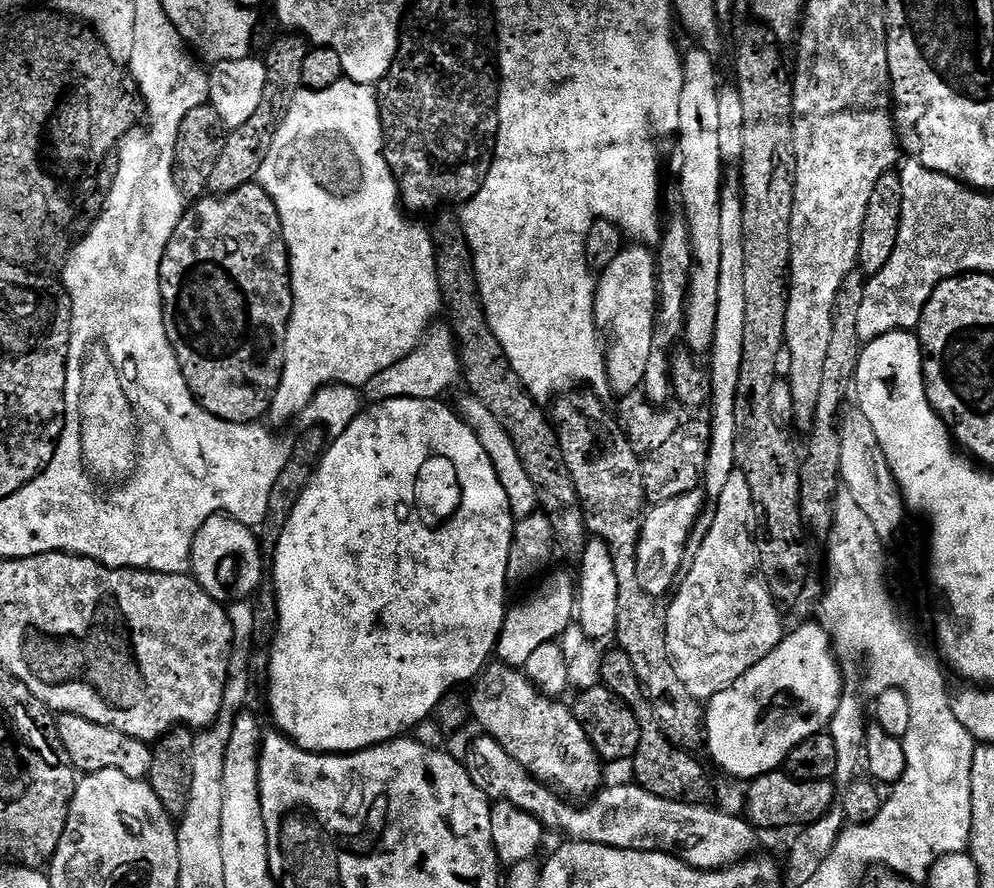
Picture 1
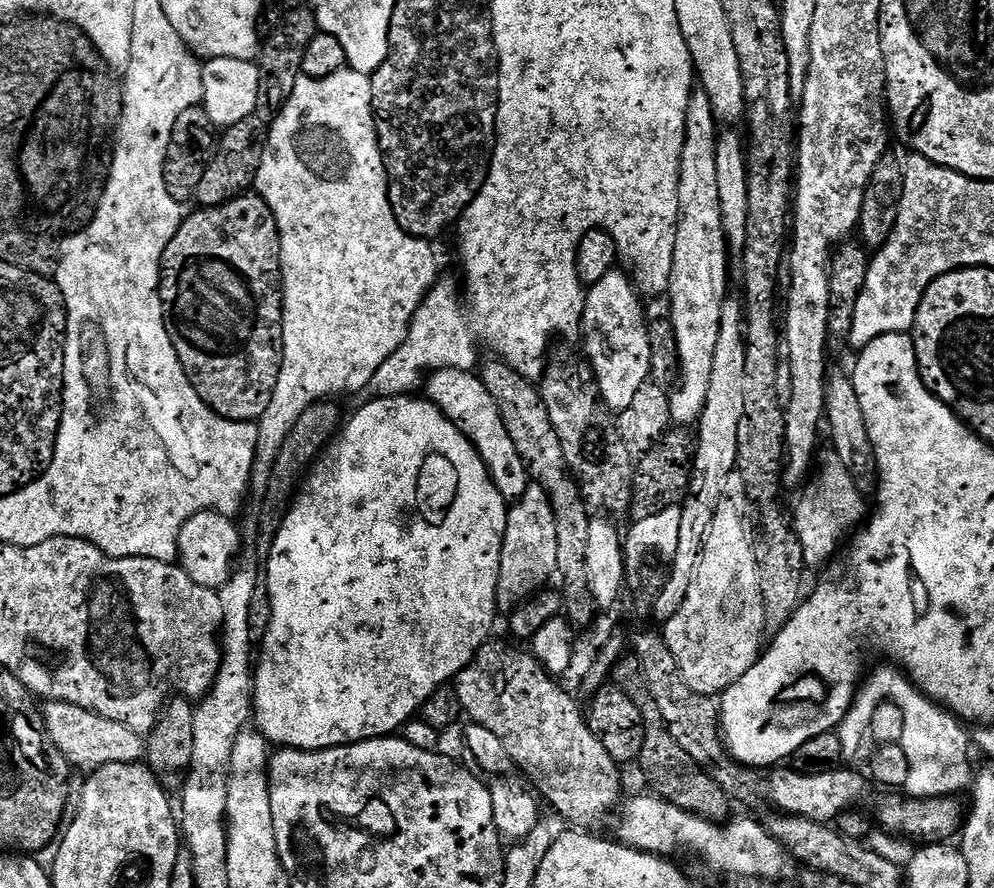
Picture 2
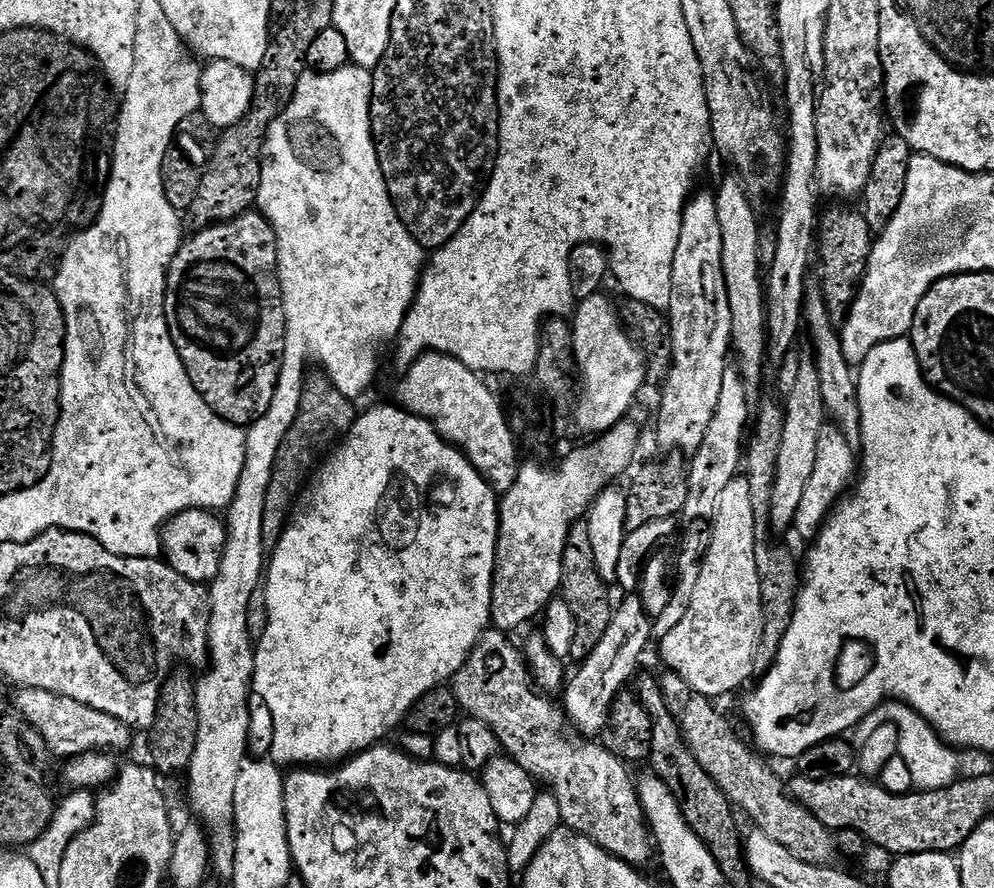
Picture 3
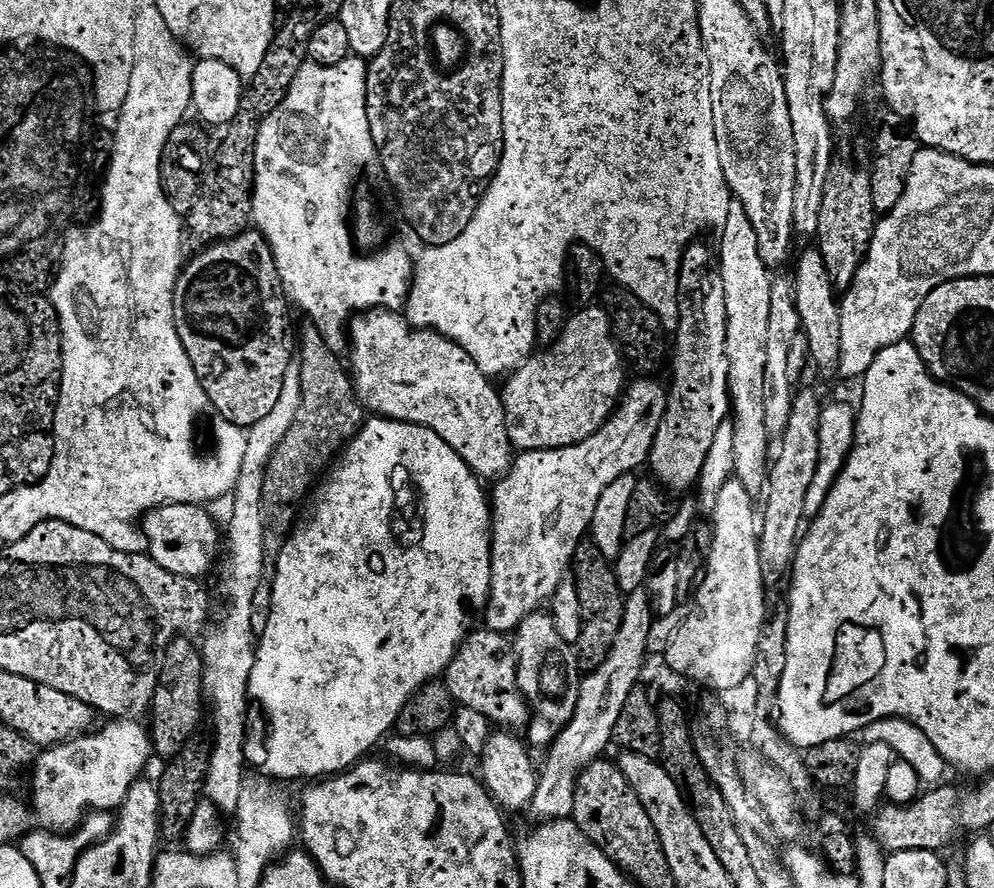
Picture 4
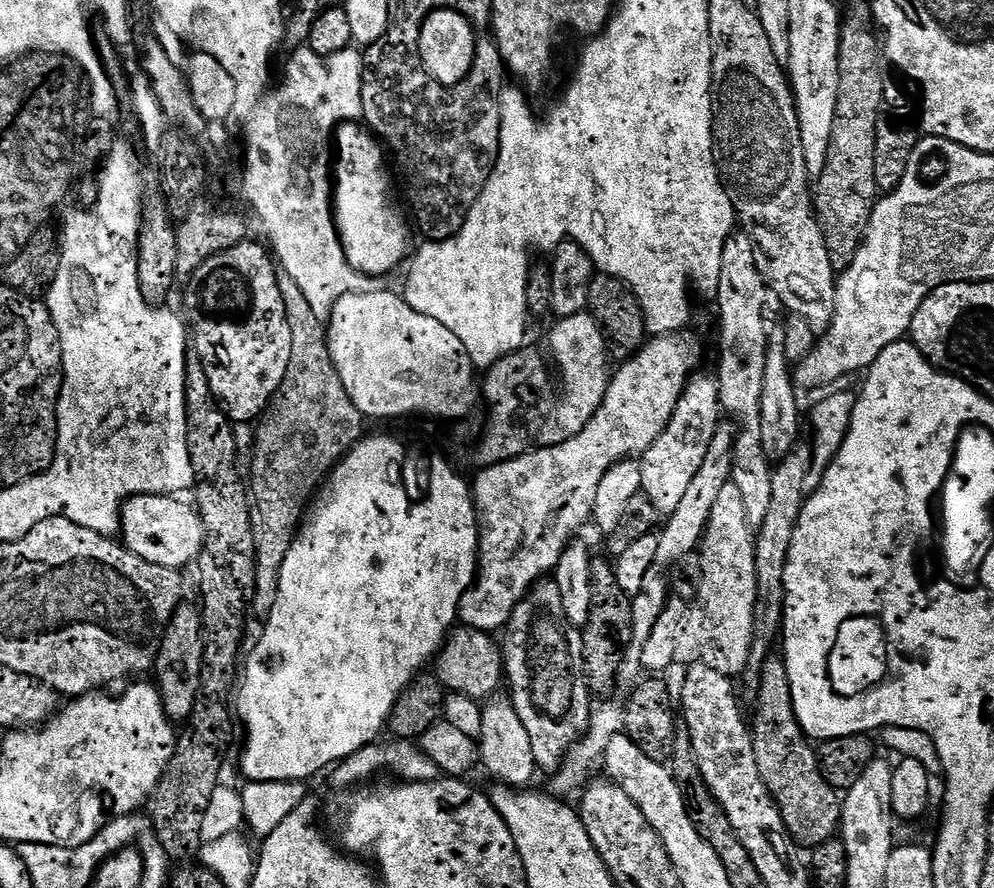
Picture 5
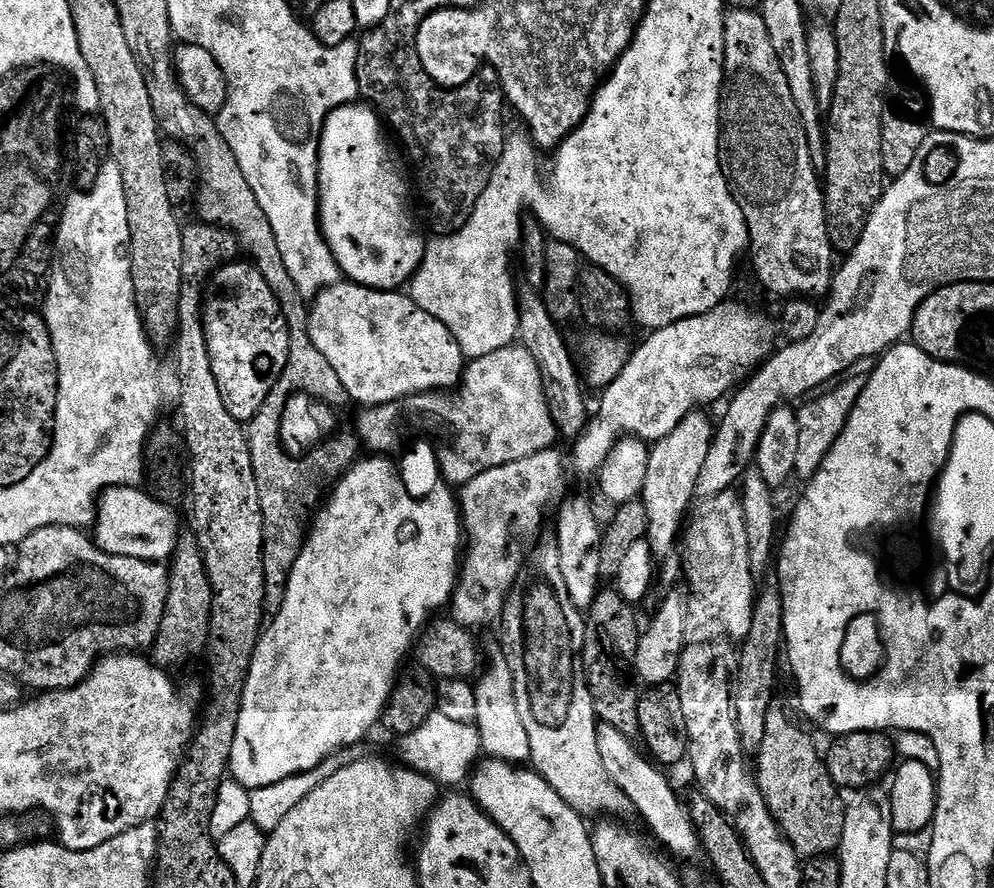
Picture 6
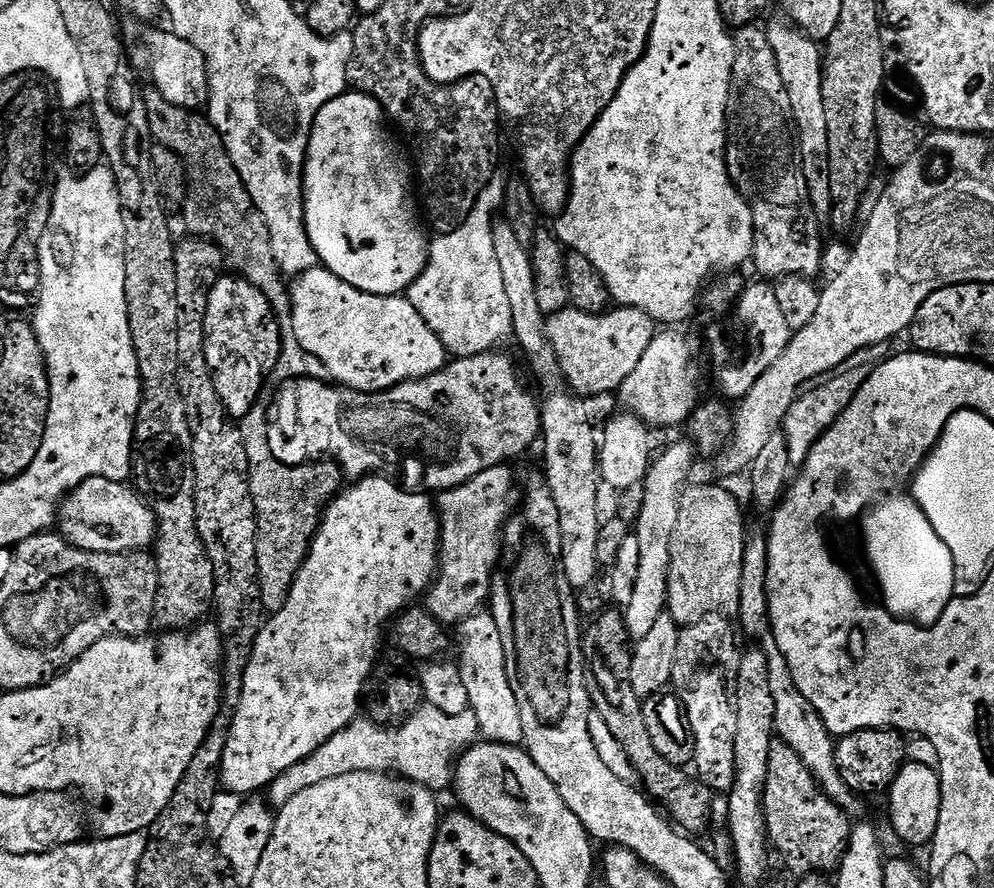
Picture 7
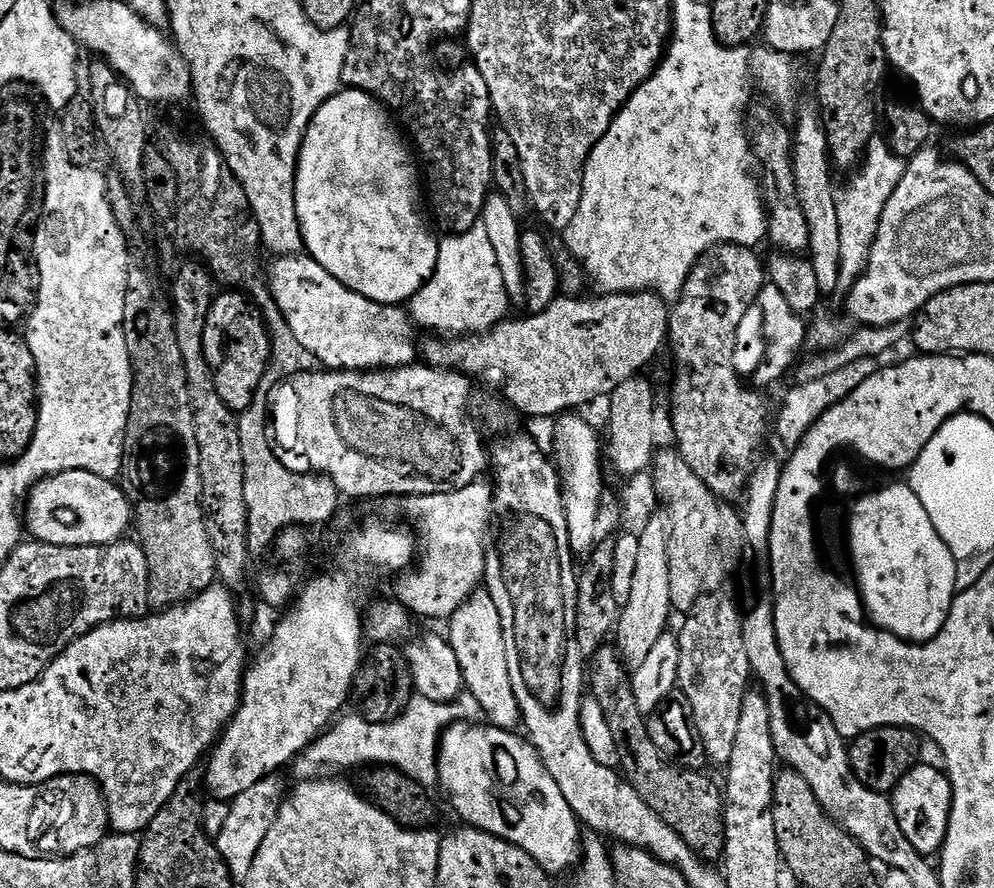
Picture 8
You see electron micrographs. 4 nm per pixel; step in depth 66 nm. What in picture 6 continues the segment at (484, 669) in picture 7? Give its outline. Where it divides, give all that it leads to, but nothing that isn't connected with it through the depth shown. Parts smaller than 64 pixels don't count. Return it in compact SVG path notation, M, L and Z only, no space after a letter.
M496 654L489 664L487 661L486 670L479 673L474 687L478 702L475 727L481 736L483 755L517 766L531 761L530 738L526 734L526 726L522 726L522 717L518 714L518 702L514 698L514 674L510 674L510 666L504 661L503 655Z

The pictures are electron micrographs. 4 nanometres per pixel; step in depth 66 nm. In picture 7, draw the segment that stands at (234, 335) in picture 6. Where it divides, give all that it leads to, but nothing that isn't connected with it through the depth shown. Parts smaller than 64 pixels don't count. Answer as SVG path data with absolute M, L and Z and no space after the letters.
M225 274L214 286L210 294L210 306L206 306L206 362L212 371L214 386L222 406L233 418L242 418L261 399L264 383L269 383L273 370L278 366L280 357L280 320L270 306L266 294L258 290L249 280L243 280L235 274Z

